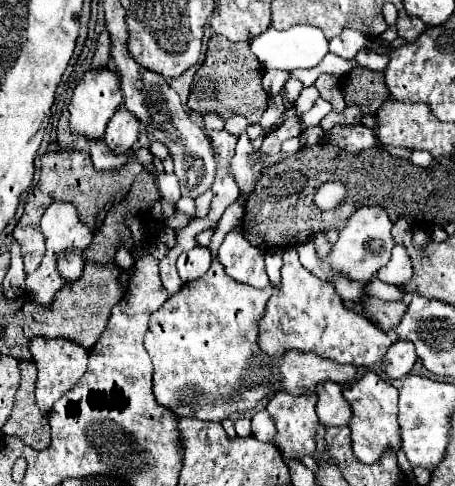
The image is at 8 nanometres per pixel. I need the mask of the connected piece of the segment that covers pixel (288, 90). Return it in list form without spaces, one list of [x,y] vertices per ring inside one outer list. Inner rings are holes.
[[[291,78],[287,84],[285,84],[285,94],[287,94],[287,100],[293,104],[295,100],[297,100],[297,96],[299,96],[299,92],[303,90],[303,84],[299,82],[299,80],[295,80],[295,78]]]

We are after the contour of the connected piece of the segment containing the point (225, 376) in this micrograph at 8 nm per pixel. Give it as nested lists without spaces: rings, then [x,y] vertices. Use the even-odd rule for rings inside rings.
[[[215,258],[207,274],[193,282],[185,282],[181,290],[171,296],[155,314],[151,314],[149,330],[145,334],[145,348],[153,360],[153,394],[161,406],[171,408],[179,416],[197,416],[201,420],[219,422],[233,412],[249,410],[259,404],[259,400],[273,396],[275,392],[291,392],[291,396],[313,394],[319,382],[331,380],[341,386],[355,382],[357,366],[335,364],[327,358],[315,354],[287,352],[283,358],[269,358],[257,348],[257,320],[265,310],[271,288],[253,288],[241,284],[223,272],[223,264]]]

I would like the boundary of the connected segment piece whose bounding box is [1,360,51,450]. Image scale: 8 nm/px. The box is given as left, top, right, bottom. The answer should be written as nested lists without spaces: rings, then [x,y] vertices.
[[[21,360],[21,384],[15,394],[15,406],[9,420],[3,424],[1,434],[15,436],[35,450],[49,446],[49,420],[35,404],[35,378],[37,368],[29,360]]]

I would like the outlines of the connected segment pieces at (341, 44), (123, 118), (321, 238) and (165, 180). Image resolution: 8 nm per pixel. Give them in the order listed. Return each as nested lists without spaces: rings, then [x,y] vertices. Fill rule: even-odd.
[[[343,30],[339,36],[329,40],[329,50],[345,60],[353,60],[359,50],[367,46],[367,38],[359,30]]]
[[[119,108],[107,124],[105,144],[113,154],[123,154],[129,148],[133,148],[137,136],[139,136],[139,120],[125,108]]]
[[[319,232],[319,234],[313,238],[313,242],[315,242],[317,256],[319,256],[321,260],[325,260],[325,258],[331,254],[331,248],[333,248],[333,244],[331,244],[329,238],[327,238],[327,234],[325,234],[325,232]]]
[[[157,169],[154,170],[152,174],[155,174],[155,182],[157,182],[157,186],[159,186],[163,200],[167,200],[171,206],[175,206],[177,200],[181,198],[177,176],[174,173],[159,173]]]

